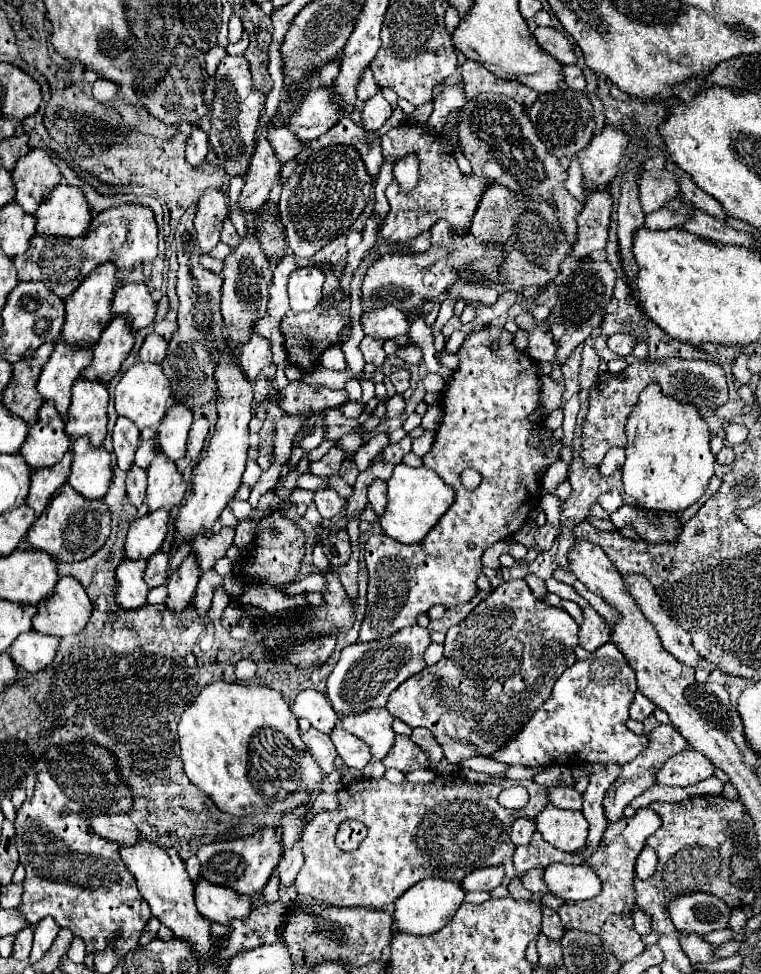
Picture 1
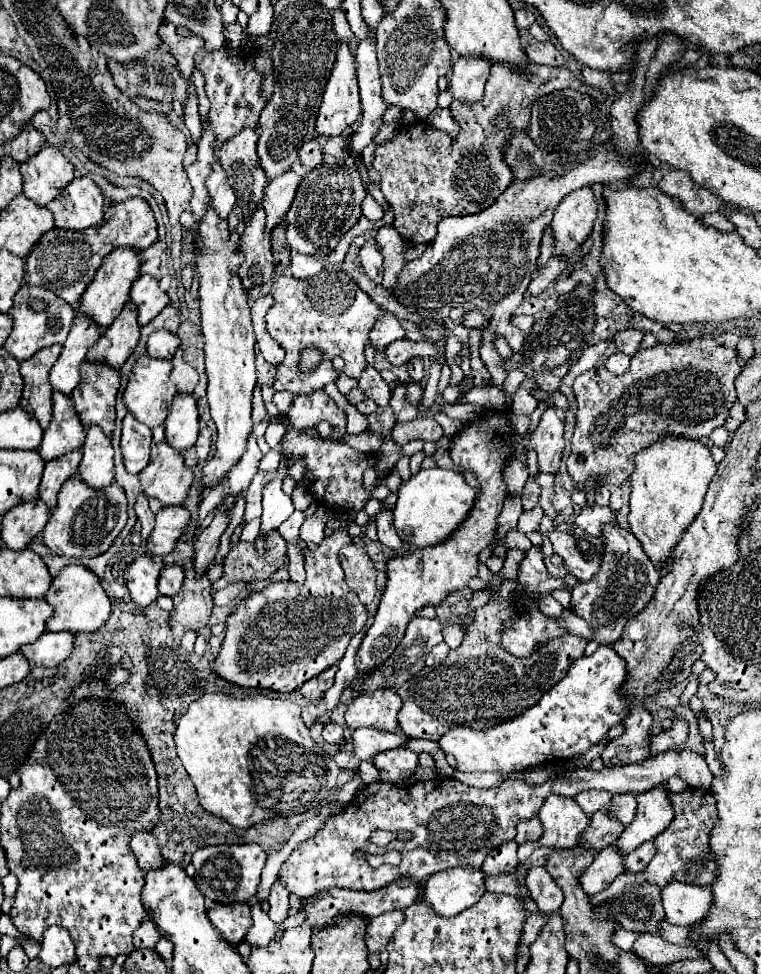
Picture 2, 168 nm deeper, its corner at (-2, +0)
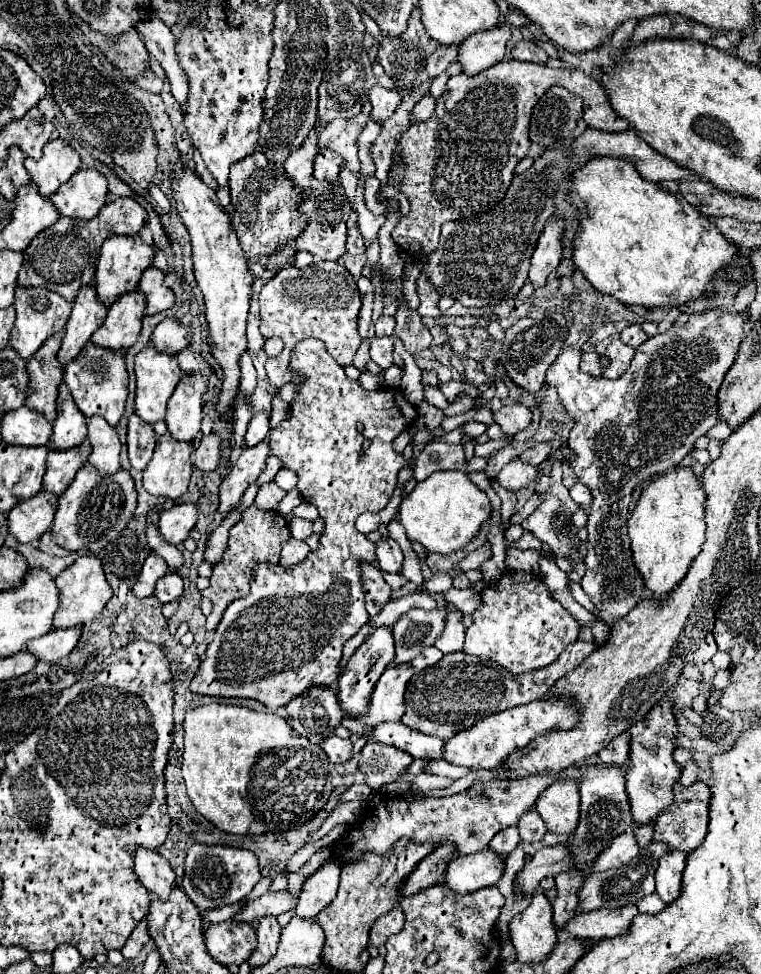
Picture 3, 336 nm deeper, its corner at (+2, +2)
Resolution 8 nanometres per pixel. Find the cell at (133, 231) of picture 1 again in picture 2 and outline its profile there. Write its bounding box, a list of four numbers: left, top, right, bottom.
[25,197,157,305]

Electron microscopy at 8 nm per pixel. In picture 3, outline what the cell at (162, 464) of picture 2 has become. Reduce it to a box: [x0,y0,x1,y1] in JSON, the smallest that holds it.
[143,439,193,501]

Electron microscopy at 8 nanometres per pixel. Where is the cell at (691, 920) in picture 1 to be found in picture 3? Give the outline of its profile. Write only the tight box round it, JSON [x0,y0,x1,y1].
[655,851,687,905]

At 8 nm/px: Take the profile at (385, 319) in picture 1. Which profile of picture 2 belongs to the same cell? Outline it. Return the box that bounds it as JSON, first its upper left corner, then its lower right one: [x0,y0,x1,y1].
[265,269,383,395]

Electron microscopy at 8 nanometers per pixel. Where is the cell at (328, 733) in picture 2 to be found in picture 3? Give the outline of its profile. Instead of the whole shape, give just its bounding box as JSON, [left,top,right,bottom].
[323,735,351,763]

